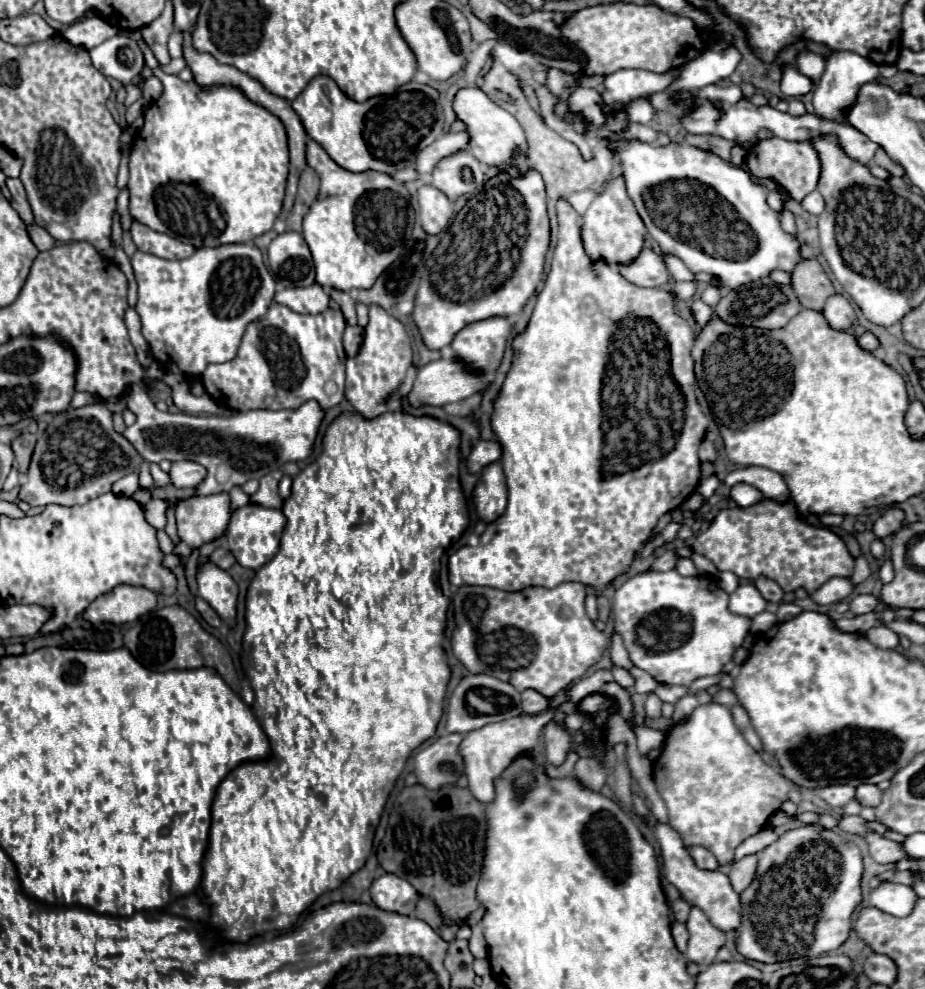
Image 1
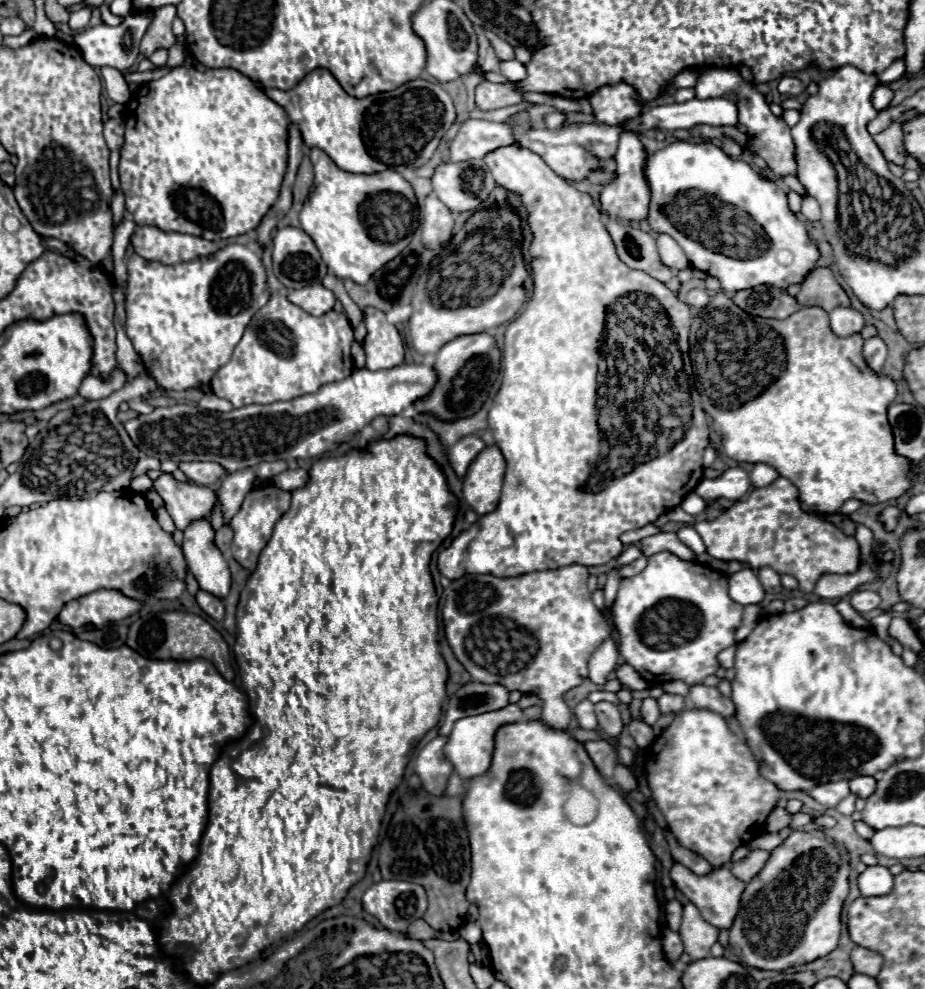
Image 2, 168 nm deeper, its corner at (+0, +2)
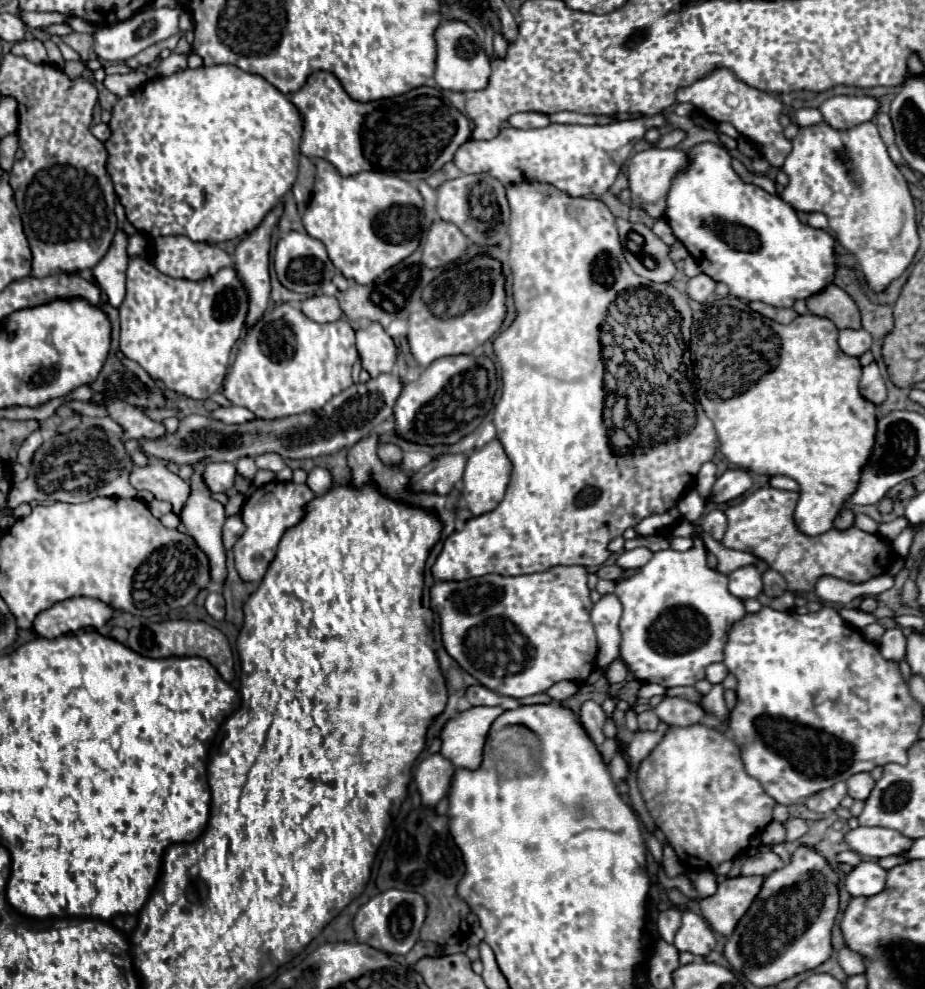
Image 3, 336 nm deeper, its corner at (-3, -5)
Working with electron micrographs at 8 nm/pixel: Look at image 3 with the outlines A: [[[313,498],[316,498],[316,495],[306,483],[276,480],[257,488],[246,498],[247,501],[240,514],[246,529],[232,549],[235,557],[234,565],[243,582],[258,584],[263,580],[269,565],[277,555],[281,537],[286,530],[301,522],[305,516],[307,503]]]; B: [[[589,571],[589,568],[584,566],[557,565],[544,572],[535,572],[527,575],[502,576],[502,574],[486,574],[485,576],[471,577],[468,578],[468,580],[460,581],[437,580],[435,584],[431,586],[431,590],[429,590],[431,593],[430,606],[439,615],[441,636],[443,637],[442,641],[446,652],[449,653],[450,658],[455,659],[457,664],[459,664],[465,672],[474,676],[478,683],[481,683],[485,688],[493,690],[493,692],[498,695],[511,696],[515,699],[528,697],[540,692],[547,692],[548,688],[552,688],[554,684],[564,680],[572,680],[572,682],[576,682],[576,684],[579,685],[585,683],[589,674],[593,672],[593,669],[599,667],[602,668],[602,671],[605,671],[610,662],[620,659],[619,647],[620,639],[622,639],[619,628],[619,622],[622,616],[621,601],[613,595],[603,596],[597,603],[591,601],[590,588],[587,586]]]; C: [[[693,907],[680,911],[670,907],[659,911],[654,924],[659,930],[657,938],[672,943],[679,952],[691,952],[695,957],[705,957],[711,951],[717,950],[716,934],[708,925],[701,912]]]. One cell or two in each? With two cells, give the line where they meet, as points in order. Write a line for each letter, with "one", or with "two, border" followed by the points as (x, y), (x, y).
A: one
B: two, border (594, 603), (590, 609), (589, 616), (597, 642), (596, 666)
C: two, border (682, 911), (680, 926), (676, 930), (672, 942)

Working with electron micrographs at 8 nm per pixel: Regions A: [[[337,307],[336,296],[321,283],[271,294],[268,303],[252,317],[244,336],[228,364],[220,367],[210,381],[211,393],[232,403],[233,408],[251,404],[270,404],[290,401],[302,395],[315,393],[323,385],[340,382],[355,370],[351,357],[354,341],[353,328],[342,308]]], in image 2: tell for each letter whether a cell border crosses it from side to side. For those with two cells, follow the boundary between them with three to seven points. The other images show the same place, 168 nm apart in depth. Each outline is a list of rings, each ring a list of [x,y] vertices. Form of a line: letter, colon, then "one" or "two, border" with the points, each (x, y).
A: two, border (285, 292), (286, 297), (291, 302), (310, 314), (319, 315), (333, 307), (335, 308)

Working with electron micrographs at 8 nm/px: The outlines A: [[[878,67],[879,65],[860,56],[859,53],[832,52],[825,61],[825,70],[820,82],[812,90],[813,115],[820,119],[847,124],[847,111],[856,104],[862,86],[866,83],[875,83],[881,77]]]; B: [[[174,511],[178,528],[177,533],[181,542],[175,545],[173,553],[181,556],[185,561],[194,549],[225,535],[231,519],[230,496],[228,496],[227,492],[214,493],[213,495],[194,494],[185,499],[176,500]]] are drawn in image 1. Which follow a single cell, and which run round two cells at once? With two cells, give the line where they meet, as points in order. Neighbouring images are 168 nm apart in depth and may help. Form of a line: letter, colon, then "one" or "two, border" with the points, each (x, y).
A: one
B: one

